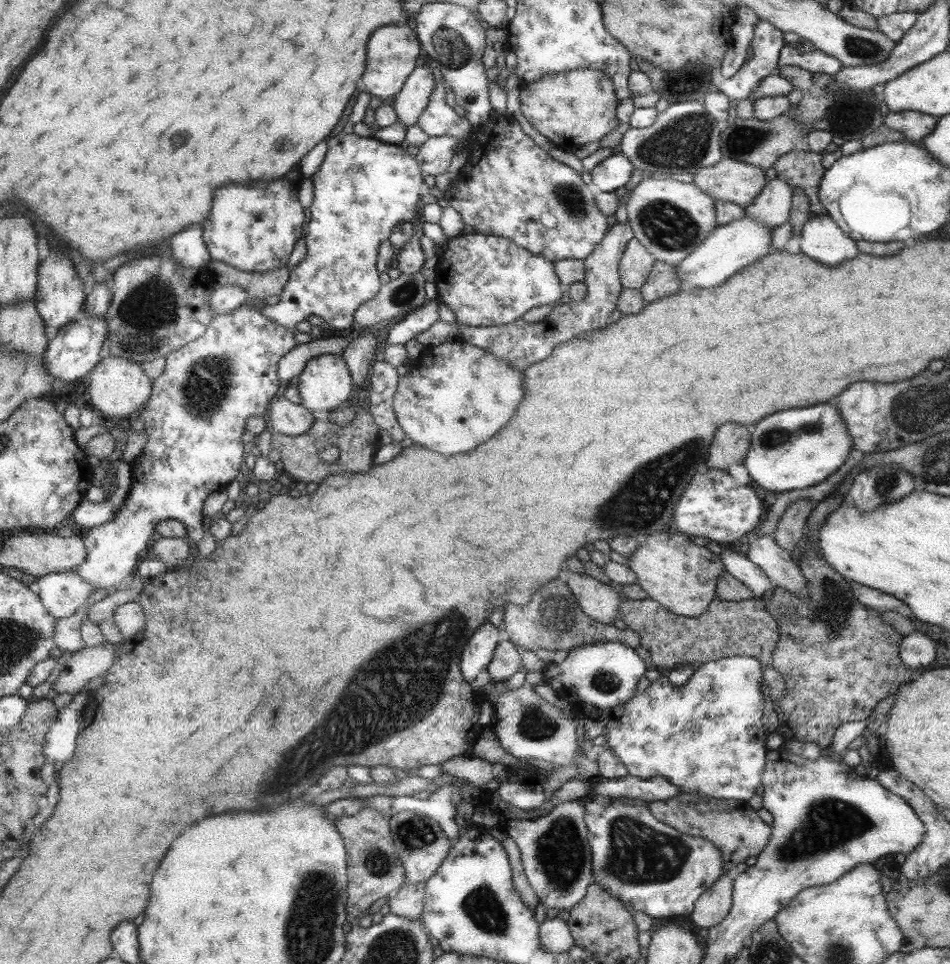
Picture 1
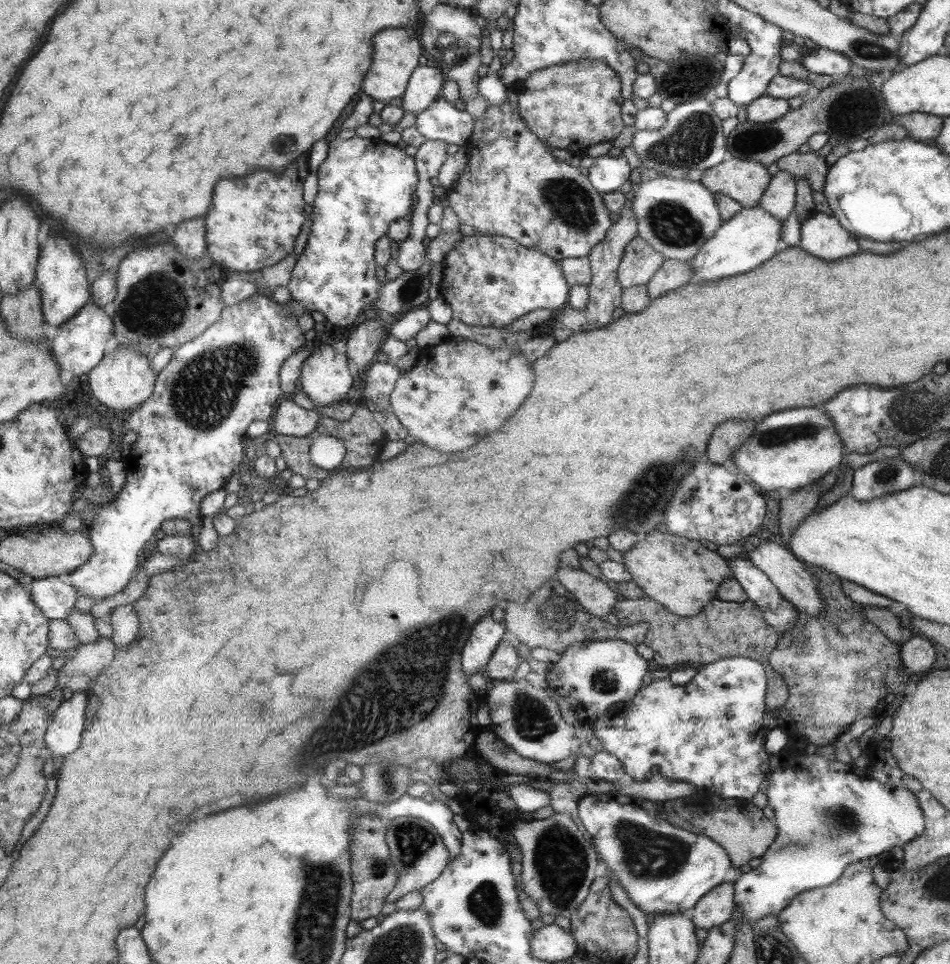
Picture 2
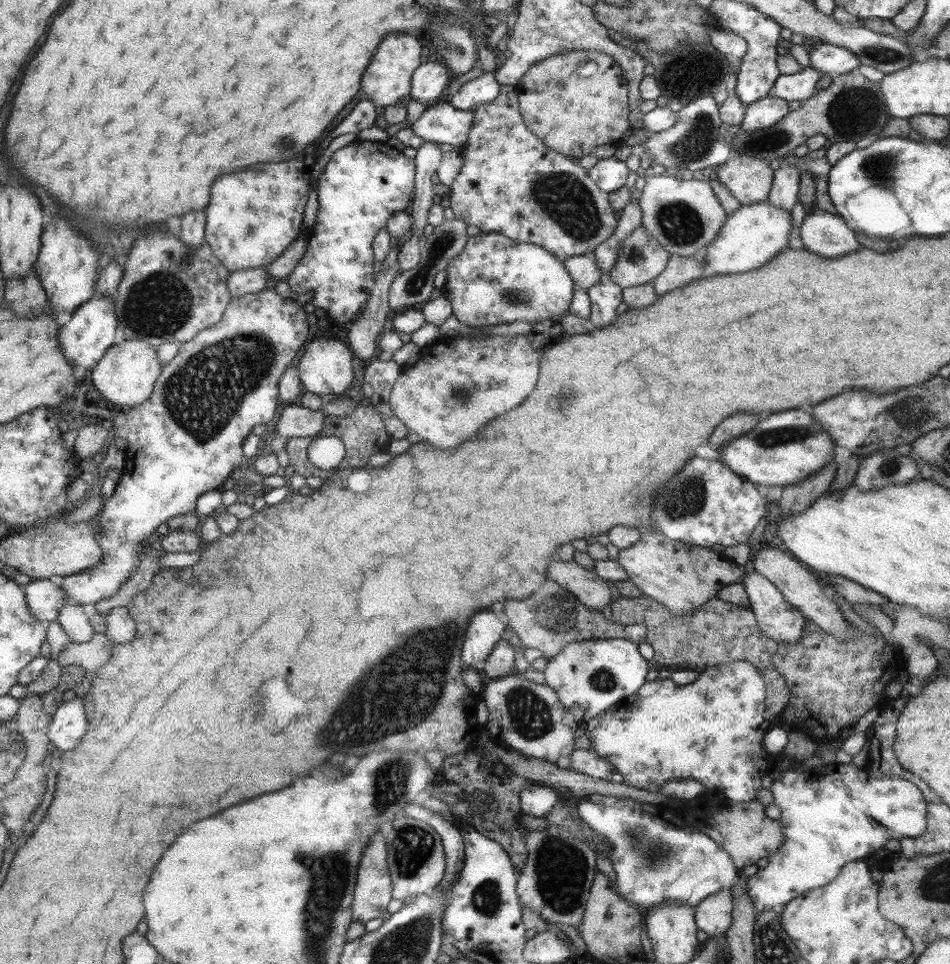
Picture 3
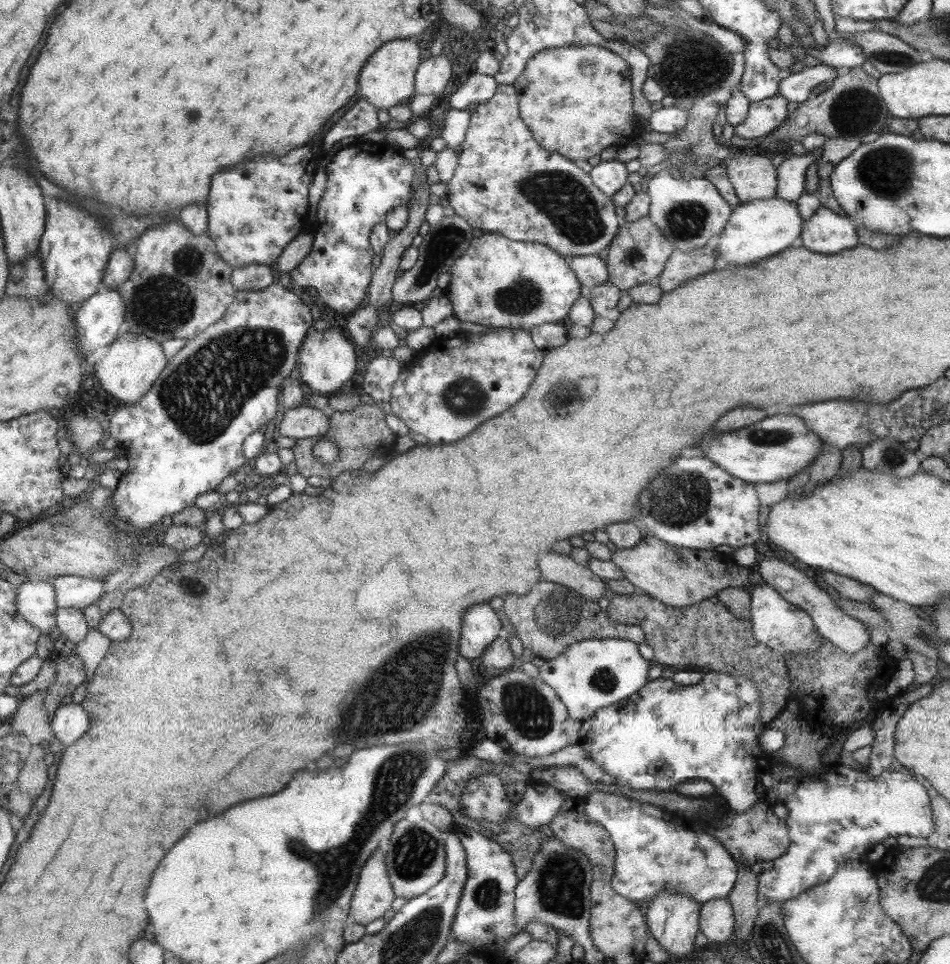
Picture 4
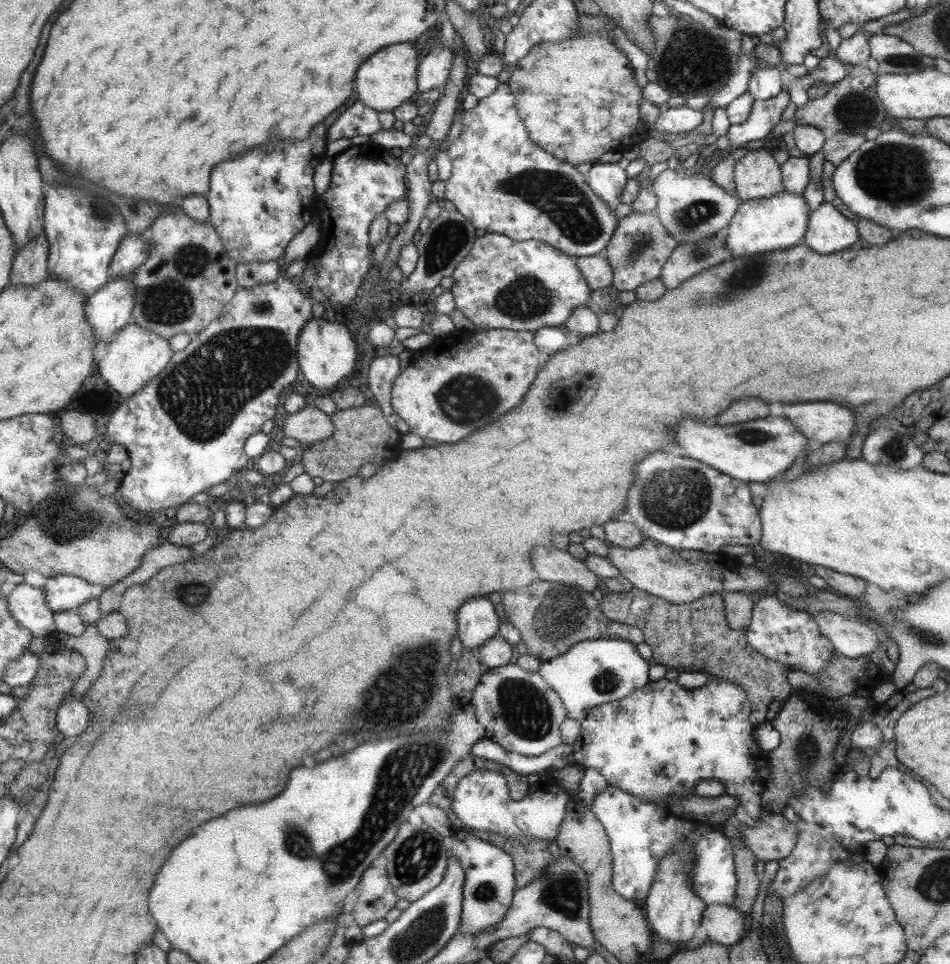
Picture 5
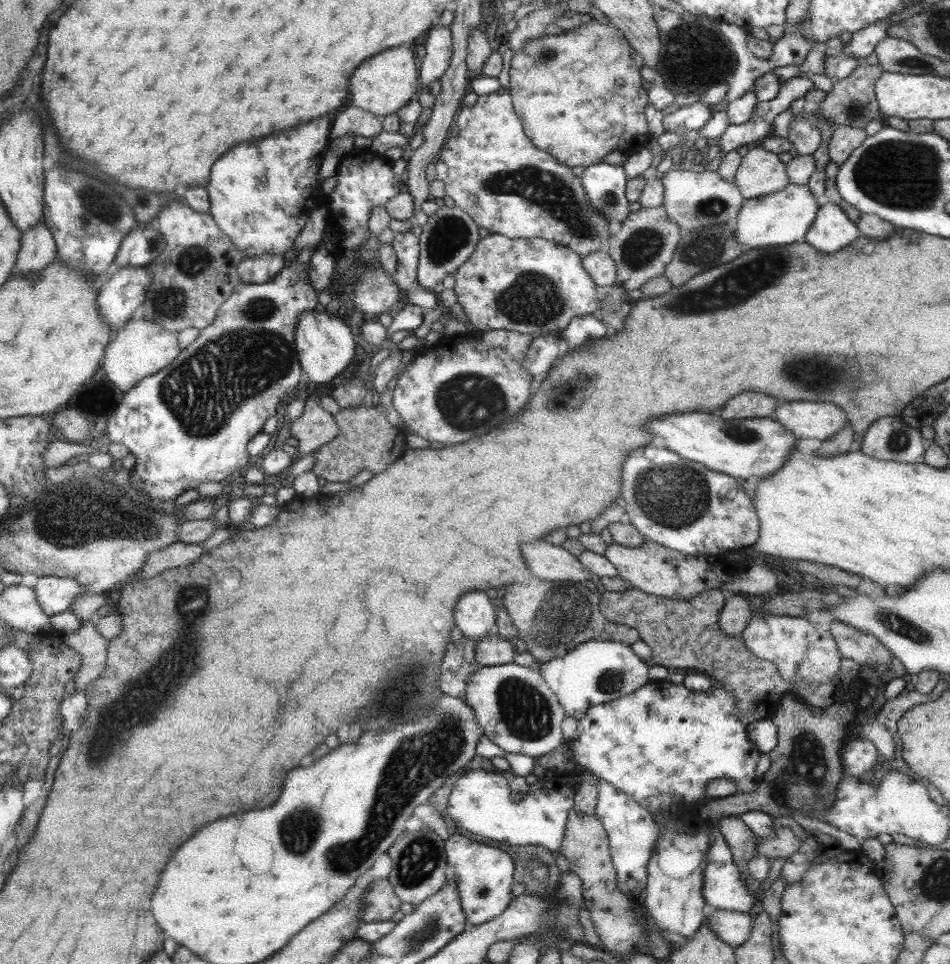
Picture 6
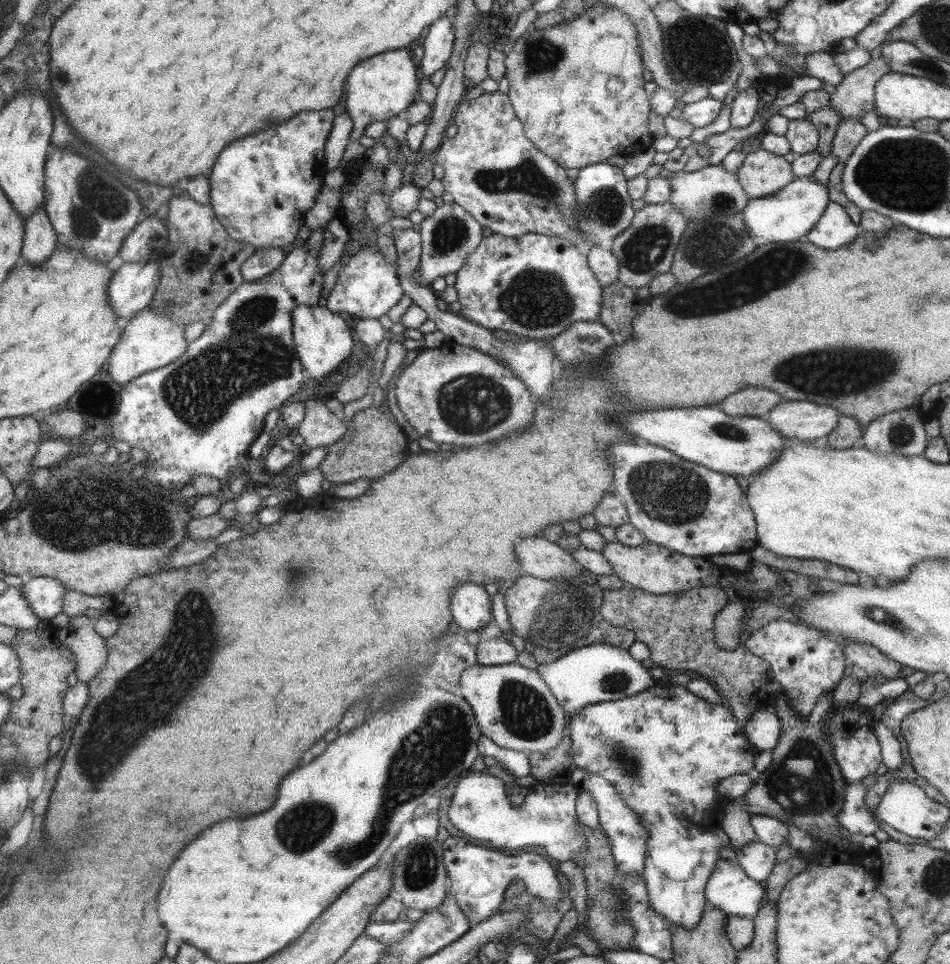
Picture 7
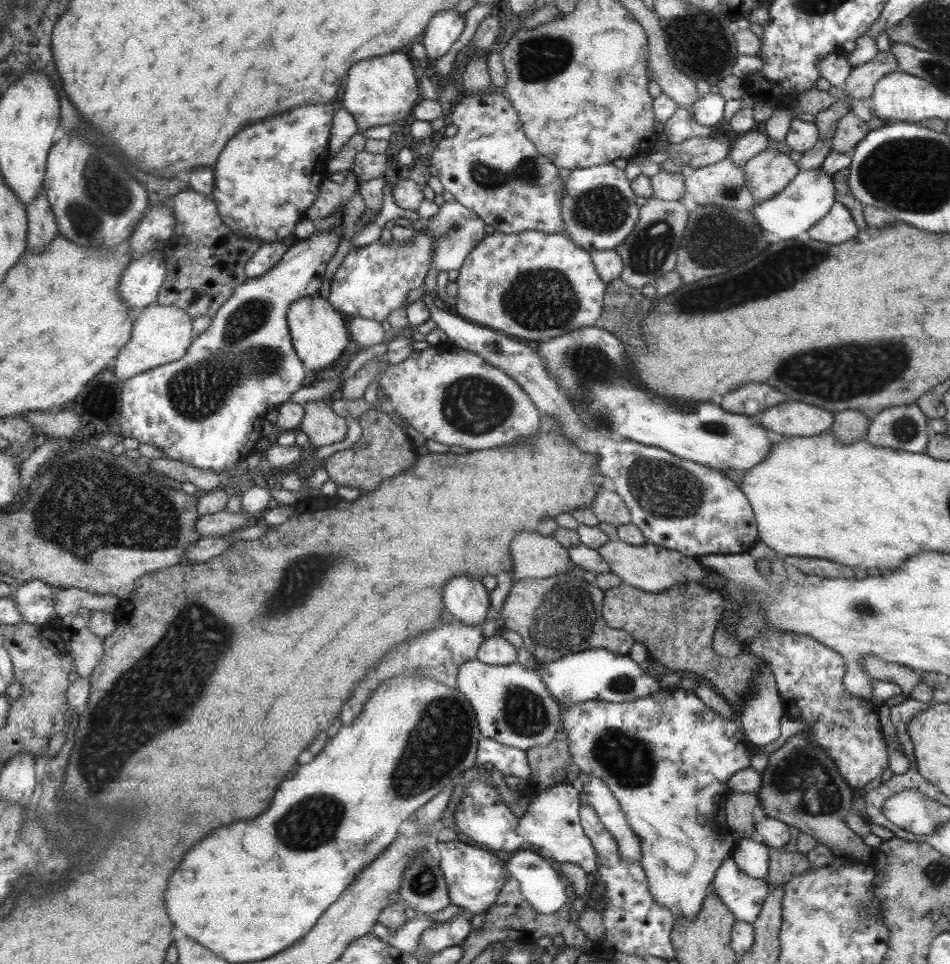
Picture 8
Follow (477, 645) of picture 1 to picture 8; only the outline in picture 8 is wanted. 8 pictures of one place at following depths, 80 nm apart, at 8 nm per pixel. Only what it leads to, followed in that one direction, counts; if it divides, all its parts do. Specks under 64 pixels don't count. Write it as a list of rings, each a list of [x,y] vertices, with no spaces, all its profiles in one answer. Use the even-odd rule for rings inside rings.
[[[457,576],[449,580],[449,586],[445,586],[443,596],[445,610],[454,620],[467,626],[477,626],[485,620],[489,602],[480,579]]]

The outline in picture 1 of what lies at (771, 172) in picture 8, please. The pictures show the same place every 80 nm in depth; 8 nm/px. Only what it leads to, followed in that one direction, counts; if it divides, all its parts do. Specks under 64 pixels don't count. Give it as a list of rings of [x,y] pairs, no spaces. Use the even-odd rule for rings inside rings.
[[[721,157],[715,164],[693,173],[692,183],[713,201],[730,202],[742,209],[751,203],[767,182],[763,170]]]

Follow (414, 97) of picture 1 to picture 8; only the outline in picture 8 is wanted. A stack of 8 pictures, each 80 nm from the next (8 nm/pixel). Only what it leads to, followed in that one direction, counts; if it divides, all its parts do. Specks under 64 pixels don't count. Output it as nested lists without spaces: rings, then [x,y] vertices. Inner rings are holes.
[[[453,7],[439,11],[428,23],[421,44],[425,48],[427,60],[439,59],[445,55],[463,30],[464,14],[455,13]]]

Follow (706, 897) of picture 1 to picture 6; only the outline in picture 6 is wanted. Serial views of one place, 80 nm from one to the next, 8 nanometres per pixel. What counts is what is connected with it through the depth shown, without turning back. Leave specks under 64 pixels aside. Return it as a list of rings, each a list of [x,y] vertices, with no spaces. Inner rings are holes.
[[[713,910],[704,924],[713,930],[717,938],[732,945],[733,948],[741,946],[751,932],[753,913],[727,912],[727,910]]]

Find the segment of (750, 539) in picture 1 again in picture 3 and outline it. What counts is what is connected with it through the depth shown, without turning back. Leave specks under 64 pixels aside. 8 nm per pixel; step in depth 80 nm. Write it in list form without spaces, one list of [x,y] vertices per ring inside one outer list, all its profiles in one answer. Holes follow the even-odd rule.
[[[769,547],[754,554],[753,568],[761,576],[767,578],[773,586],[782,594],[782,597],[792,604],[805,619],[809,619],[820,629],[832,634],[836,639],[848,641],[850,638],[849,623],[841,615],[837,605],[833,603],[826,593],[817,586],[815,578],[811,578],[811,573],[803,567],[797,560],[792,560],[781,550]]]

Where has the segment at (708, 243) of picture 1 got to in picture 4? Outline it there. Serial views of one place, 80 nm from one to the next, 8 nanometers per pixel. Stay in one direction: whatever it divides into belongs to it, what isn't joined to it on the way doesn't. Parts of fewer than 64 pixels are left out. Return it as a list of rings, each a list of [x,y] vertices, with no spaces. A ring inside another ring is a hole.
[[[772,197],[740,203],[737,208],[732,209],[732,214],[729,215],[714,247],[717,252],[716,266],[725,269],[767,259],[789,247],[791,242],[800,236],[802,224],[803,220],[800,219],[794,202]]]

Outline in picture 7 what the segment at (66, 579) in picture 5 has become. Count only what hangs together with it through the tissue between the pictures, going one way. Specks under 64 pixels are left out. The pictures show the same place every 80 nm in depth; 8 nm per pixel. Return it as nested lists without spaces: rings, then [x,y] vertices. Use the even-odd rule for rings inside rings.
[[[35,577],[29,584],[23,586],[23,590],[40,619],[51,620],[64,612],[68,588],[60,580]]]

